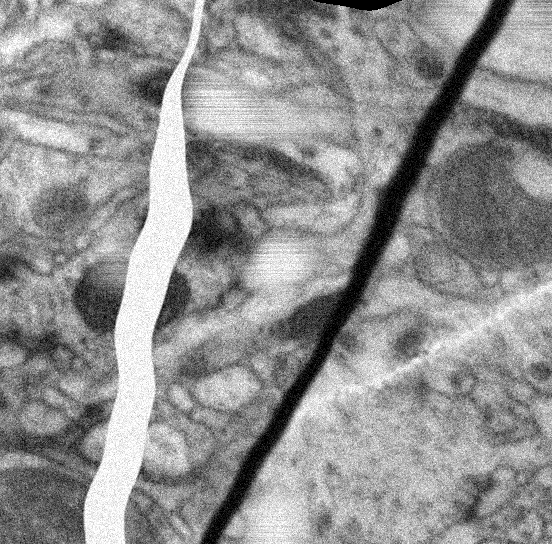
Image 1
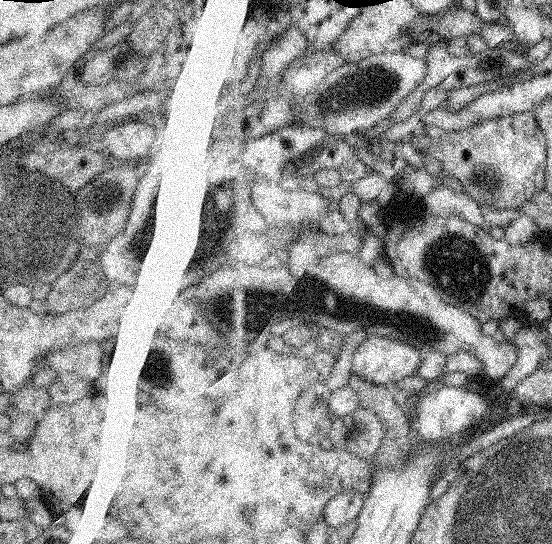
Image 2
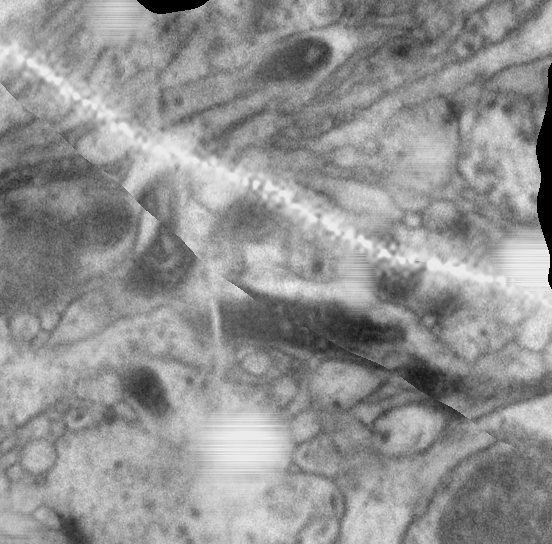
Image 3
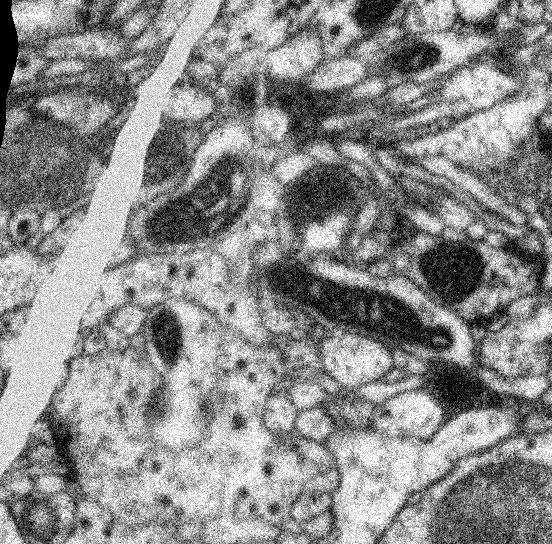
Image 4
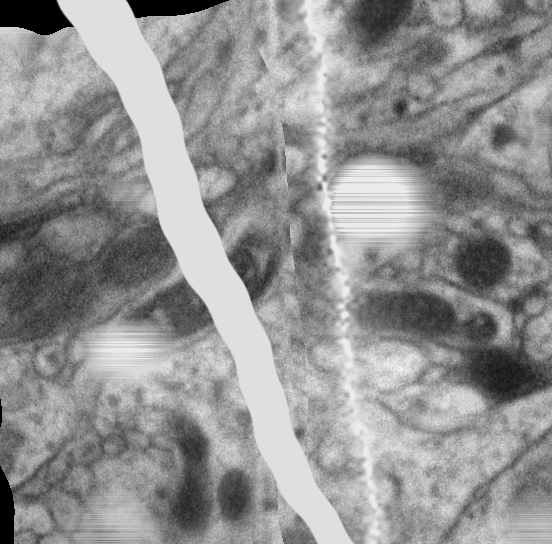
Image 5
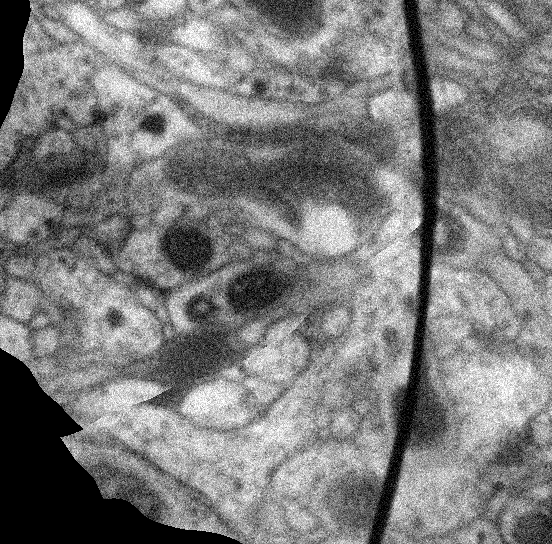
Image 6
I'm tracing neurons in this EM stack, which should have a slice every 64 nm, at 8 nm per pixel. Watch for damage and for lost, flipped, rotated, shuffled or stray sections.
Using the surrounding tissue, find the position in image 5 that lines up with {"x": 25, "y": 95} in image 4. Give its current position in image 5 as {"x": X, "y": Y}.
{"x": 30, "y": 220}

